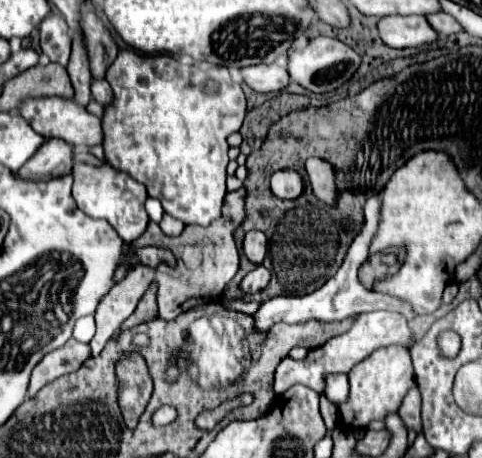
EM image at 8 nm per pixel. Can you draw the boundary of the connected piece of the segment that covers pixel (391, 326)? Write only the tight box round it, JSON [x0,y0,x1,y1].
[272,312,412,431]

